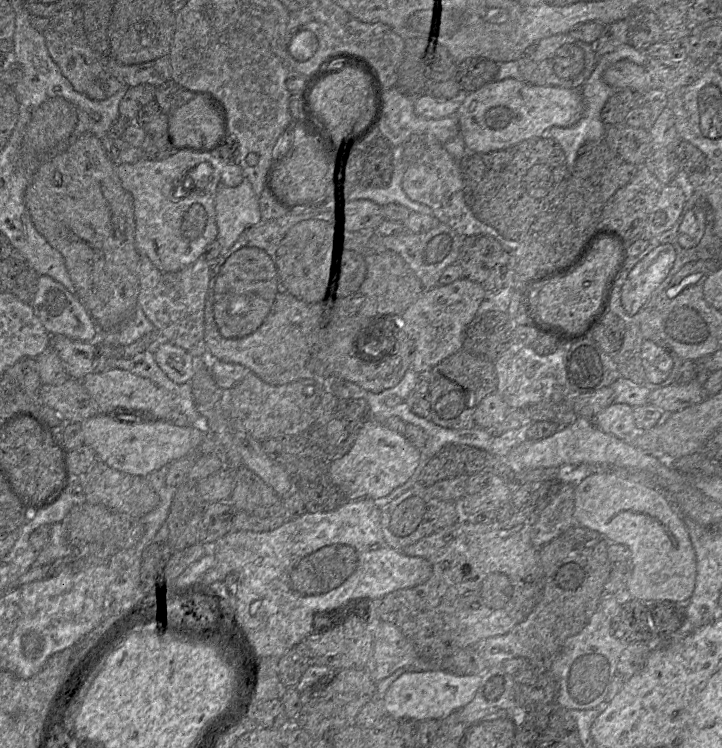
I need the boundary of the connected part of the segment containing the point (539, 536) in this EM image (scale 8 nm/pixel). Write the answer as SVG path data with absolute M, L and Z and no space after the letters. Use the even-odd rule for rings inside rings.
M564 484L558 495L543 509L532 533L531 541L540 549L577 524L574 518L575 484Z

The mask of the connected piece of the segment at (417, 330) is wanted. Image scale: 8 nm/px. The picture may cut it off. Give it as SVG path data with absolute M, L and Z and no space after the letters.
M466 277L448 284L438 284L428 290L402 312L401 334L413 343L411 369L417 374L431 370L445 358L462 349L464 332L473 320L486 291L483 286Z

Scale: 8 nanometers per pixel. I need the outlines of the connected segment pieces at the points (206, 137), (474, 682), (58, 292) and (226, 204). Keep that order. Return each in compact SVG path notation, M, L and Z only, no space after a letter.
M207 93L196 95L168 118L168 134L176 150L212 151L222 133L221 120Z
M445 671L407 672L393 681L383 694L384 710L386 715L397 719L440 720L471 702L480 683L481 675L458 676Z
M38 276L37 290L31 306L50 336L61 335L86 343L90 343L95 337L95 323L77 295L49 276Z
M247 179L238 186L219 184L215 197L217 238L222 252L228 251L239 237L261 222L259 197Z

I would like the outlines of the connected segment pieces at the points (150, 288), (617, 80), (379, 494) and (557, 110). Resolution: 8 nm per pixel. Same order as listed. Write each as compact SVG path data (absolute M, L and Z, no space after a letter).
M145 256L139 263L139 293L137 304L146 318L158 330L162 337L176 346L184 349L192 358L204 358L207 362L207 348L204 342L204 307L211 279L211 265L204 259L197 260L189 267L176 272L162 272Z
M628 60L611 65L603 75L604 81L613 89L632 89L645 93L651 88L651 80L643 66Z
M367 419L358 430L357 439L350 451L330 463L328 477L340 490L345 500L362 498L380 500L412 476L419 459L420 450L414 447L404 435L389 429L375 419Z
M517 79L494 80L463 94L456 117L459 135L468 152L490 153L540 137L551 127L568 127L584 114L584 104L577 89L538 86Z

